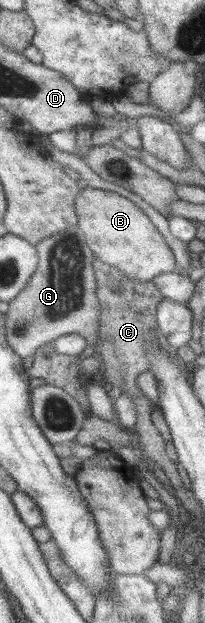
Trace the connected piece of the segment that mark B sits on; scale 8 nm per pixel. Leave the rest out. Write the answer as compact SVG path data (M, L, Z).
M91 186L84 187L77 196L77 214L79 215L78 225L84 231L90 249L110 268L123 271L128 277L140 280L140 282L150 282L162 274L177 271L176 258L170 246L166 244L164 235L158 232L158 228L152 224L152 220L144 214L142 208L136 206L132 200L120 196L118 192L91 188Z

